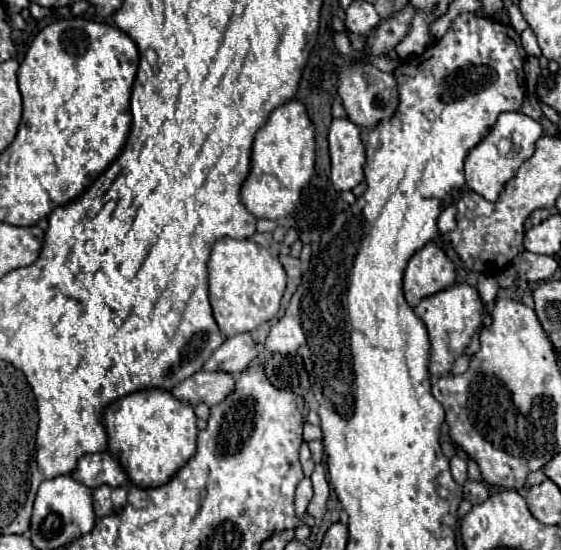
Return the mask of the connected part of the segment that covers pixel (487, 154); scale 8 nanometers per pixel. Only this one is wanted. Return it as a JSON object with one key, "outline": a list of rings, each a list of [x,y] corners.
{"outline":[[[501,113],[489,133],[465,157],[465,187],[473,189],[487,201],[497,201],[505,183],[515,177],[519,165],[533,155],[535,143],[541,135],[541,125],[525,113]]]}

